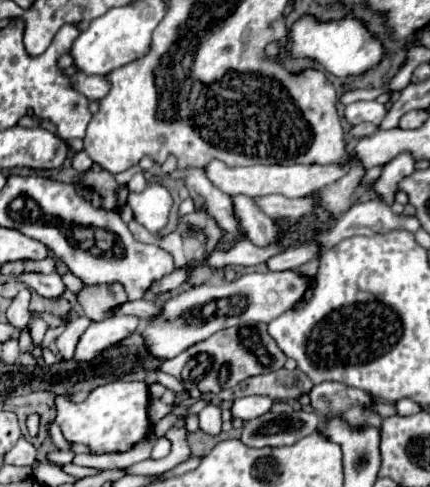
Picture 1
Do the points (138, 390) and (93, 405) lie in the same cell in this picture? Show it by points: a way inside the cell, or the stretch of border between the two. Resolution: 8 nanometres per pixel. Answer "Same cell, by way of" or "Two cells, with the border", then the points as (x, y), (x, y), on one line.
Same cell, by way of (117, 405)

